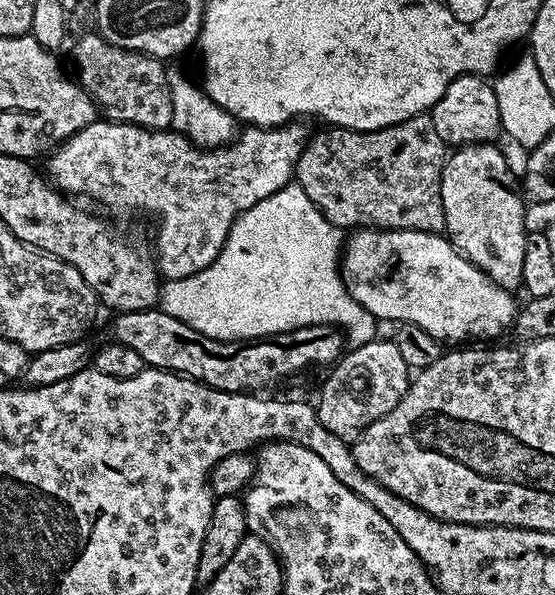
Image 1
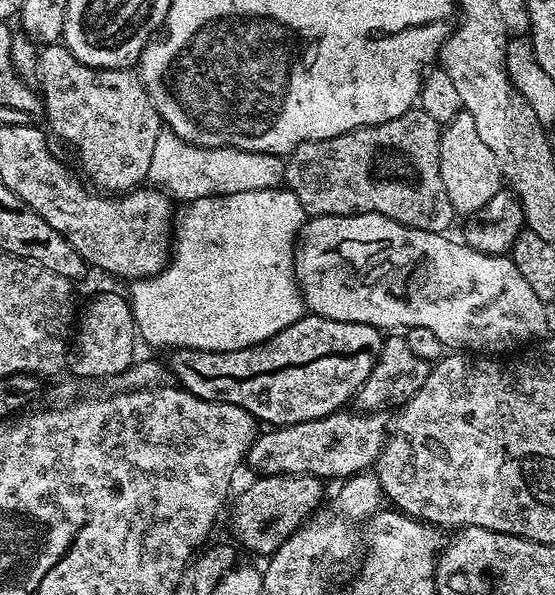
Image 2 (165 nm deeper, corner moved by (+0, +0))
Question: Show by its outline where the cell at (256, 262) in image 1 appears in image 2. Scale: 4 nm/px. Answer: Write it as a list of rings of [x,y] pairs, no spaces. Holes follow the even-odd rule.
[[[287,187],[267,188],[266,190],[246,190],[242,194],[229,196],[207,196],[191,201],[184,213],[179,213],[178,223],[174,228],[174,247],[170,253],[168,264],[156,276],[147,276],[145,280],[131,281],[132,293],[127,293],[128,303],[133,312],[133,322],[139,339],[156,348],[171,350],[174,348],[193,348],[203,352],[229,352],[242,350],[255,344],[263,344],[274,334],[286,330],[294,322],[298,322],[305,315],[304,297],[300,294],[300,286],[296,282],[296,246],[298,237],[306,223],[306,213],[302,202]]]

